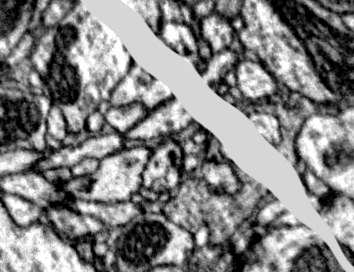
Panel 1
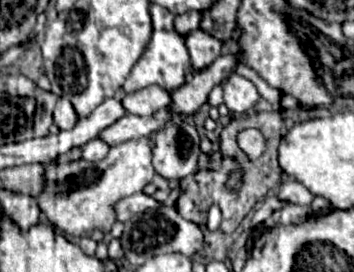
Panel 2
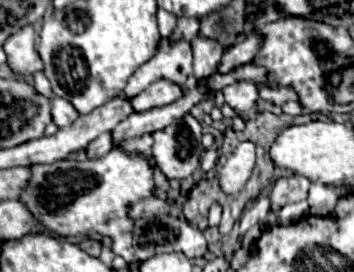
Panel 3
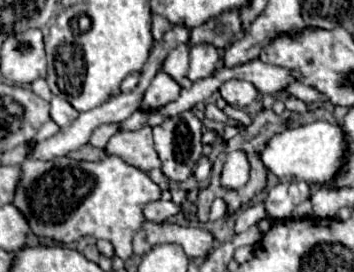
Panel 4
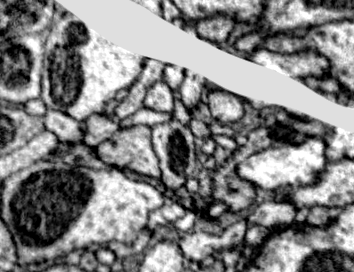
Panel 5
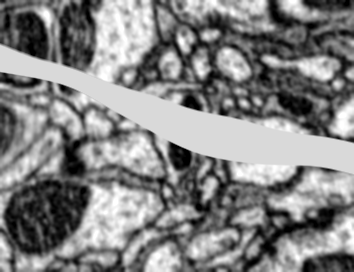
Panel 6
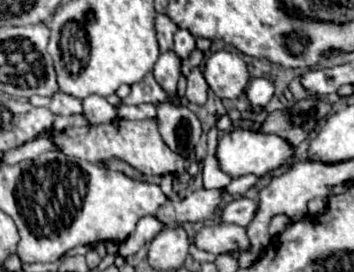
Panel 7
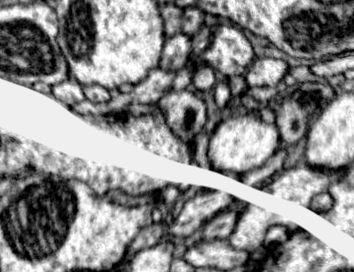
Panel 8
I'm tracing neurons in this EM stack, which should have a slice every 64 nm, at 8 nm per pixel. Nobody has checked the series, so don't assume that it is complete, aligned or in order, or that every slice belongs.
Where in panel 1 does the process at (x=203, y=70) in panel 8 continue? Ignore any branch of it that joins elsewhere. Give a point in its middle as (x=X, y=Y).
(x=216, y=31)

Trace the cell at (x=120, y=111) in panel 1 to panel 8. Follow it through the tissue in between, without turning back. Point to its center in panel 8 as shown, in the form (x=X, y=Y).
(x=177, y=51)

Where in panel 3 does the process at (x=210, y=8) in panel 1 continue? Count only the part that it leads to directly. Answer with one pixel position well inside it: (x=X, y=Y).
(x=187, y=29)

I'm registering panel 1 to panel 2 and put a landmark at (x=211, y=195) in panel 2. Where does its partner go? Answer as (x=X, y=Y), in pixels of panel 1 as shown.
(x=196, y=208)

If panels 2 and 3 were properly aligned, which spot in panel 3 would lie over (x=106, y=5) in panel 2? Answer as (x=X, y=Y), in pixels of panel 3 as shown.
(x=109, y=8)

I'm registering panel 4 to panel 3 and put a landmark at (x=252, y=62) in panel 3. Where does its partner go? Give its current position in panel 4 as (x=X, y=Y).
(x=251, y=60)

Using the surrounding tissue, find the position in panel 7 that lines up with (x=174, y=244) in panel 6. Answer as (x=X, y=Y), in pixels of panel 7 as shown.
(x=179, y=235)

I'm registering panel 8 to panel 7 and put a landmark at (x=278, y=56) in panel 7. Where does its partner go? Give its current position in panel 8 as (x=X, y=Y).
(x=281, y=42)

